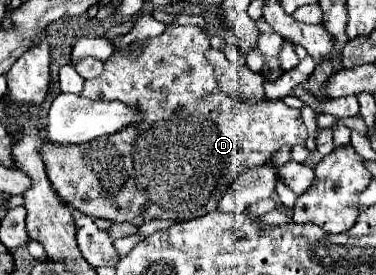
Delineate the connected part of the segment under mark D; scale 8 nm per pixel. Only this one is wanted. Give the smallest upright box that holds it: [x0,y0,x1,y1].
[41,25,307,227]

